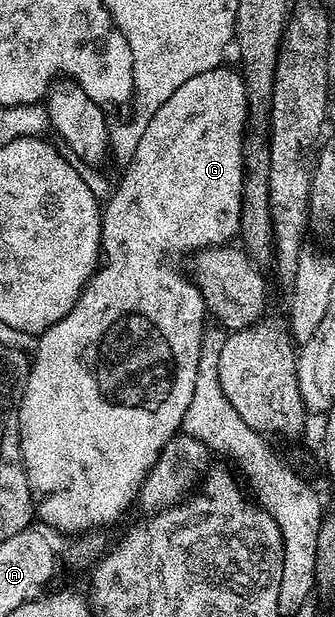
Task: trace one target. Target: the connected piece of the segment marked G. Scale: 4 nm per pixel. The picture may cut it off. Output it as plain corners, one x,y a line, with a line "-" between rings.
220,64
213,67
209,72
201,72
197,76
193,76
193,80
185,80
185,84
181,84
181,88
177,88
177,92
173,92
173,96
169,96
169,100
165,100
165,104
161,104
161,108
157,108
157,112
152,116
149,124
145,128
145,136
141,136
141,140
137,144
137,152
133,152
133,160
128,166
122,167
121,173
123,173
123,175
120,176
119,183
116,184
115,191
111,194
111,199
105,202
105,205
102,207
103,225
99,227
101,261
98,270
96,270
95,275
87,281
87,285
79,291
79,301
75,303
75,307
72,308
64,318
59,320
57,324
50,326
49,329
38,335
37,342
39,342
39,347
35,350
35,358
33,354
33,361
30,363
27,372
27,383
23,389
23,399
19,401
19,447
21,448
21,456
23,457
23,467
27,473
29,488
31,489
31,503
35,505
35,514
37,515
38,521
40,518
45,525
51,526
47,528
50,528
52,531
62,532
68,536
79,536
84,532
95,532
103,528
99,526
113,525
134,502
136,505
143,488
143,481
147,479
147,474
155,466
155,462
159,458
159,453
169,444
171,438
174,438
176,434
180,433
182,418
185,416
186,409
189,408
189,402
193,399
194,384
197,382
198,358
201,356
202,338
205,323
207,322
205,320
209,318
209,311
195,283
191,281
186,273
178,274
178,272
171,267
171,262
167,259
167,254
184,254
184,256
190,256
194,254
196,250
206,250
209,246
221,246
230,243
232,239
238,235
239,221
241,220
241,200
243,199
243,175
245,173
243,164
245,155
245,133
243,134
243,129
245,131
248,129
249,115
247,113
247,89
243,83
243,75
238,69
235,70
230,70
227,64

